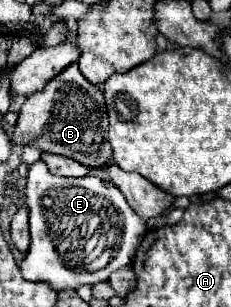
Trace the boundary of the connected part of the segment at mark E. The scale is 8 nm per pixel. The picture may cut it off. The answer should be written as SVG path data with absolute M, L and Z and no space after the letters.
M41 159L29 167L25 197L27 197L29 221L31 221L31 245L21 263L21 273L27 281L45 281L55 291L61 291L65 287L77 289L81 285L95 285L107 281L113 271L133 263L135 249L139 247L147 231L141 217L135 215L135 211L129 207L127 199L115 185L111 183L107 185L105 181L93 175L81 179L51 175Z

